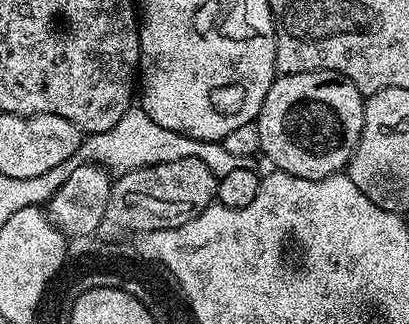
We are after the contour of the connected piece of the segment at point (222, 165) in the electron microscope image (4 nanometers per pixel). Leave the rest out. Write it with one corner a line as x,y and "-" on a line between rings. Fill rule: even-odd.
139,106
128,108
126,114
122,114
122,118
114,122
114,126
110,126
110,130
85,135
75,155
77,161
98,164
116,176
162,162
178,162
178,158
198,158
198,162
206,162
206,166
210,166
210,170
218,178
230,174
230,170
250,170
258,164
256,156
238,158
230,154
230,150
226,150
223,143
195,140
181,132
166,130
166,126
158,126
158,122
154,122
154,118
150,118
150,114
146,114

